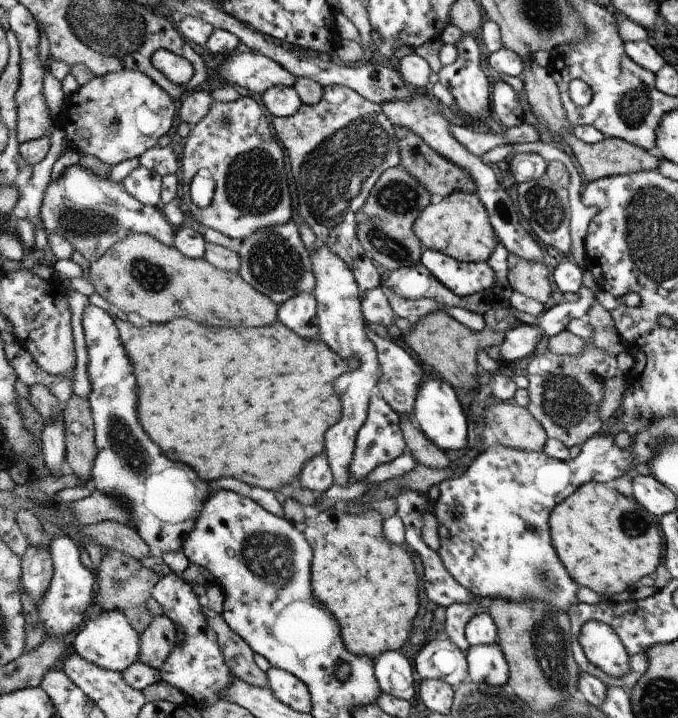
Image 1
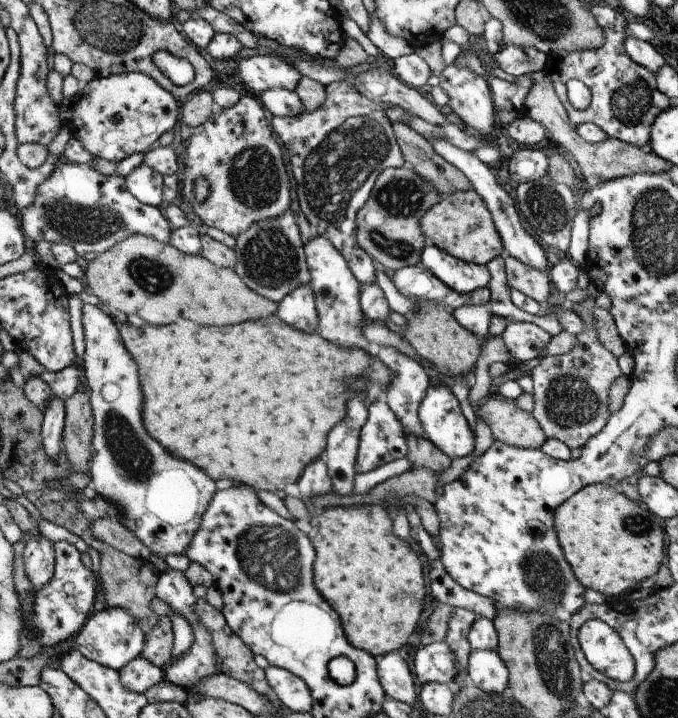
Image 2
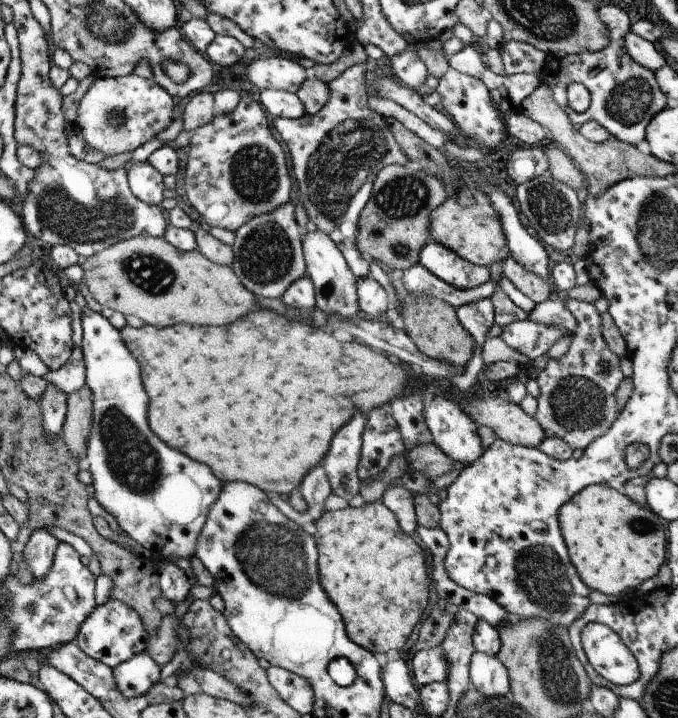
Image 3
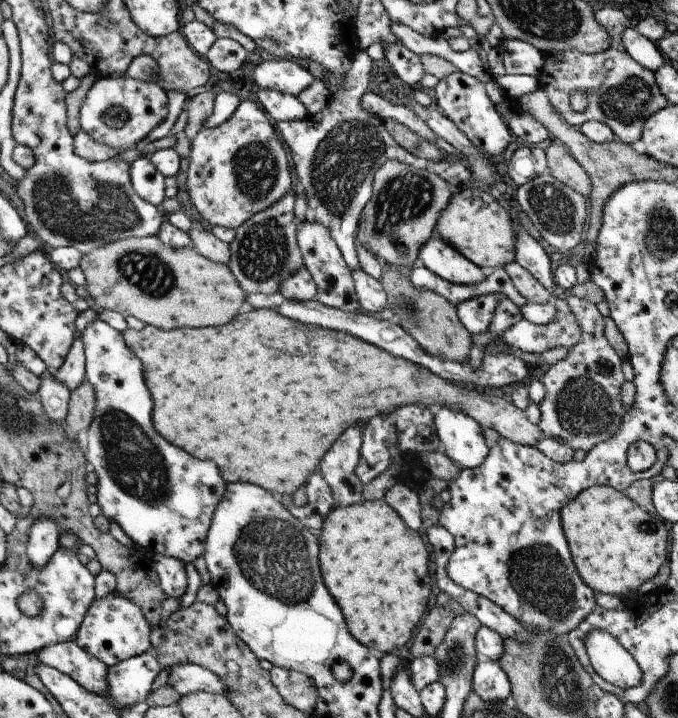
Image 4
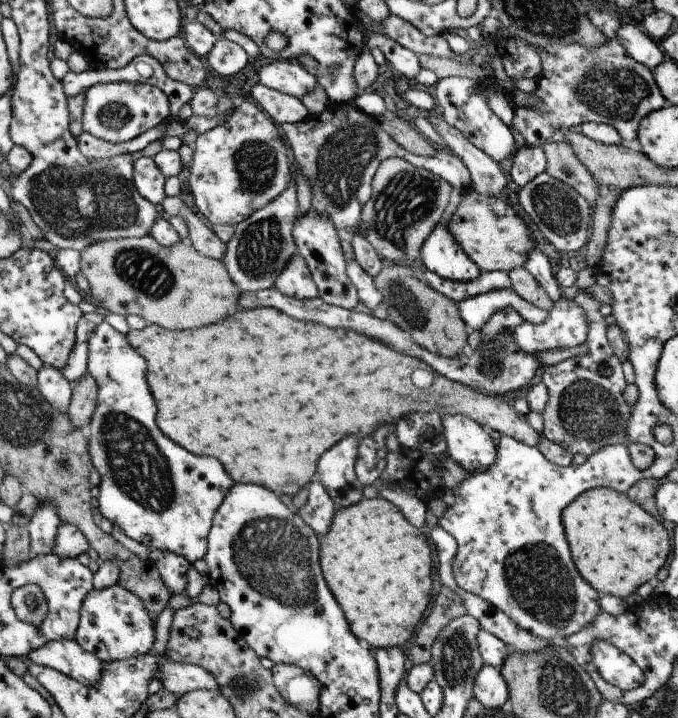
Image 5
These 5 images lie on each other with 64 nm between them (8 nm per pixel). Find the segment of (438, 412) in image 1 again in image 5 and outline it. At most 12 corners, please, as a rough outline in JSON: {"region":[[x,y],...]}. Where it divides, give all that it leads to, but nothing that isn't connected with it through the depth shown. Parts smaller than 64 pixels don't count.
{"region":[[441,416],[446,453],[466,472],[496,462],[490,432]]}

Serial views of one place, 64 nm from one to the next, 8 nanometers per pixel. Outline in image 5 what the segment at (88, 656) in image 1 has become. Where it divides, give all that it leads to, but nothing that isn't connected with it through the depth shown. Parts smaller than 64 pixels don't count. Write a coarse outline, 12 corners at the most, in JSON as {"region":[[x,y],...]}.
{"region":[[119,583],[92,590],[75,640],[102,663],[152,654],[156,620]]}

